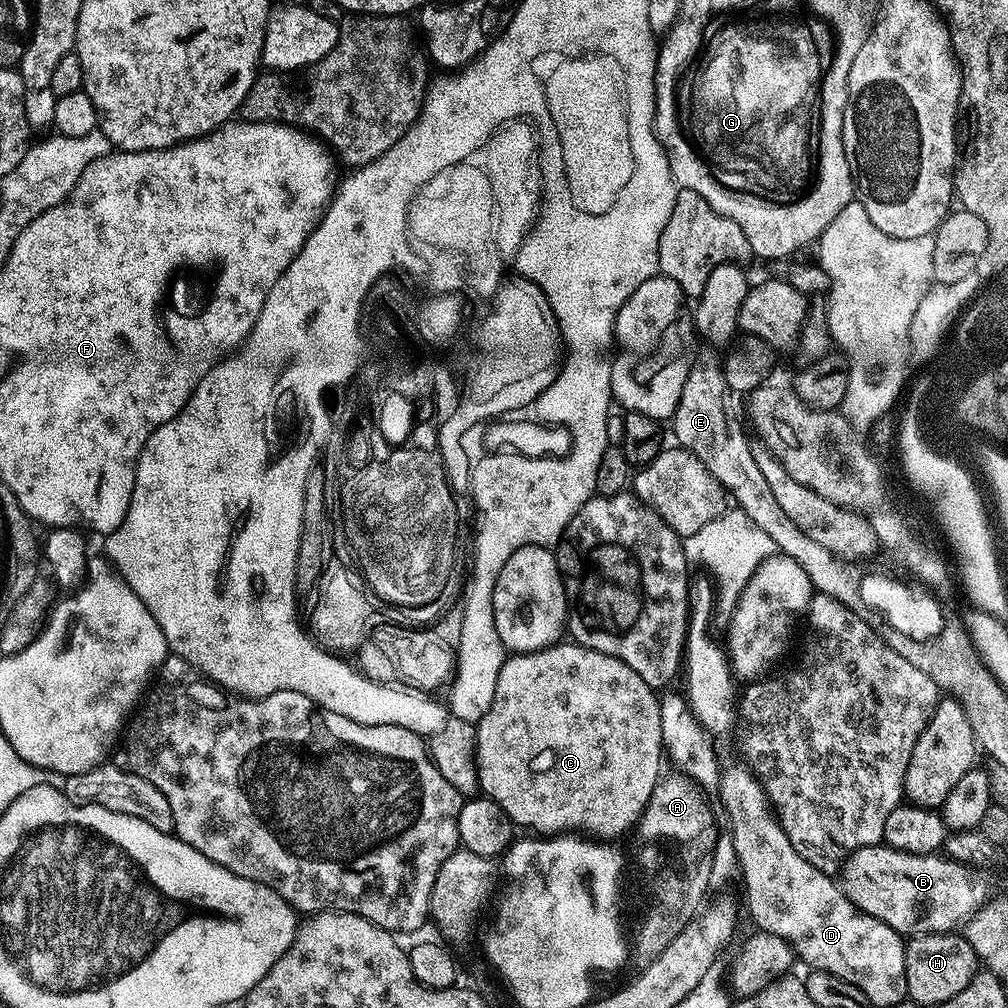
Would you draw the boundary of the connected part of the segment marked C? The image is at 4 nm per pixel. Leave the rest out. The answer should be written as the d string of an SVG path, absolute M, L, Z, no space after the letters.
M575 642L551 644L537 652L517 652L505 659L502 670L498 670L498 686L494 686L494 702L490 702L490 710L476 724L476 763L480 773L480 789L483 795L494 803L500 804L513 825L525 824L533 828L536 834L592 834L601 832L601 837L618 836L628 827L635 825L644 807L648 805L650 794L656 781L662 775L660 756L665 755L662 738L662 717L659 714L661 697L626 662L614 658L610 654L602 654L598 650L582 646Z

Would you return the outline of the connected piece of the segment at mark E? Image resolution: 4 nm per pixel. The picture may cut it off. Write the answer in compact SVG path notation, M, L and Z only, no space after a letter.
M696 364L688 368L682 386L682 396L678 398L676 413L672 416L670 427L676 435L675 443L679 447L692 452L710 470L710 474L729 497L736 499L735 507L749 519L754 526L764 530L773 539L777 549L783 555L794 558L802 570L806 570L806 578L810 578L813 589L821 596L829 596L845 604L850 611L862 617L869 615L870 606L864 602L860 593L860 574L849 563L840 561L830 554L824 546L814 542L807 534L802 534L790 517L778 506L774 493L770 490L762 470L758 470L757 453L752 452L748 440L744 436L735 436L728 425L728 412L724 409L724 374L719 367L712 364Z

